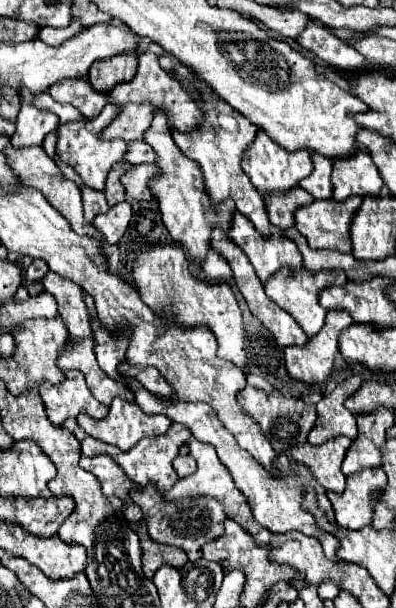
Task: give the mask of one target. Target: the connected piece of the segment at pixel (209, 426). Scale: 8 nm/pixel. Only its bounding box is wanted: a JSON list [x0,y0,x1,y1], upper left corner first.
[129,379,339,561]

